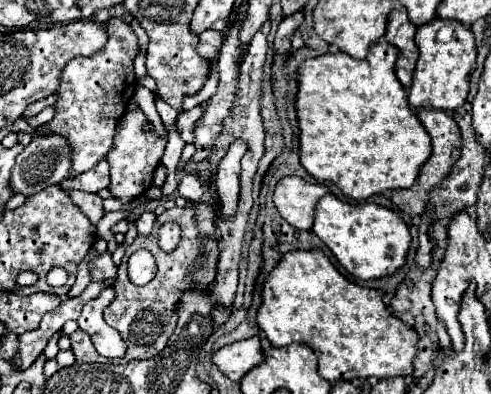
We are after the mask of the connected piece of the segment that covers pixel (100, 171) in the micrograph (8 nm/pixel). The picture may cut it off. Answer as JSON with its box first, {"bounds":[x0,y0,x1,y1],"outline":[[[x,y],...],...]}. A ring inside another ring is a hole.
{"bounds":[61,161,109,193],"outline":[[[99,161],[93,169],[77,175],[77,177],[71,177],[71,179],[65,179],[61,183],[61,187],[65,191],[73,191],[73,189],[79,189],[79,191],[89,191],[89,193],[97,193],[105,187],[109,187],[109,163],[107,161]]]}

